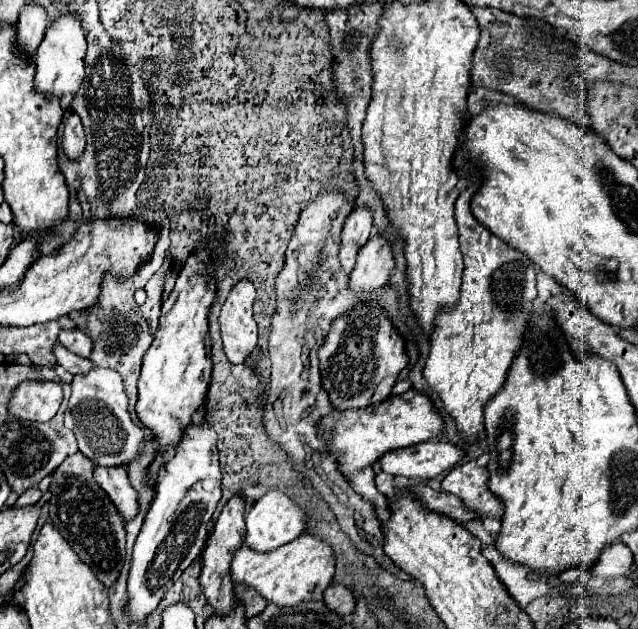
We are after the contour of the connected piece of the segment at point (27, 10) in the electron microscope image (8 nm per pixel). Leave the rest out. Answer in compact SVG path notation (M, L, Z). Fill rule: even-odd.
M36 2L24 4L18 18L18 46L22 48L22 52L34 56L38 44L42 42L46 26L48 26L46 10Z

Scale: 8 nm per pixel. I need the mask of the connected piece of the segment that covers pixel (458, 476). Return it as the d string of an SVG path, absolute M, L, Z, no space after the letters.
M476 460L452 468L442 480L442 490L460 496L466 508L472 508L482 520L500 518L504 514L502 500L488 488L488 470L480 468Z

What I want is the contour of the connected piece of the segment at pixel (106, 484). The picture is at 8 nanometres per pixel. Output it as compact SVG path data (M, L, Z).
M96 468L94 472L100 488L110 496L114 506L118 508L124 524L130 522L138 514L138 494L130 486L128 474L122 468Z

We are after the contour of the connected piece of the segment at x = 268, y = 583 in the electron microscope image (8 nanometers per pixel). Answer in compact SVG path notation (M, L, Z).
M302 534L296 540L266 552L252 550L242 546L232 560L232 578L234 582L244 582L256 588L268 602L278 606L294 606L304 600L320 600L322 592L330 586L334 576L334 552L324 540Z

